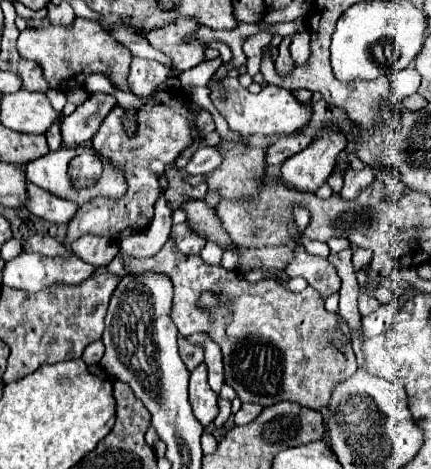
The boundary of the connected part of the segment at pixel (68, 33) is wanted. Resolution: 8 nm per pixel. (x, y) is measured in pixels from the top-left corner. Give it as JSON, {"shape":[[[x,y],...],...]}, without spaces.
{"shape":[[[76,16],[74,22],[72,22],[72,26],[44,24],[44,26],[38,26],[38,28],[26,28],[26,30],[22,30],[20,36],[18,36],[18,54],[20,54],[20,58],[24,58],[24,60],[34,60],[34,62],[38,62],[38,64],[42,66],[42,72],[44,72],[44,78],[46,78],[48,86],[54,88],[54,90],[72,92],[72,90],[84,88],[88,76],[100,72],[100,74],[108,76],[120,90],[128,92],[126,78],[128,78],[132,54],[126,46],[122,46],[120,42],[116,42],[100,24],[96,24],[96,22],[92,22],[92,20],[86,20],[86,18]]]}

